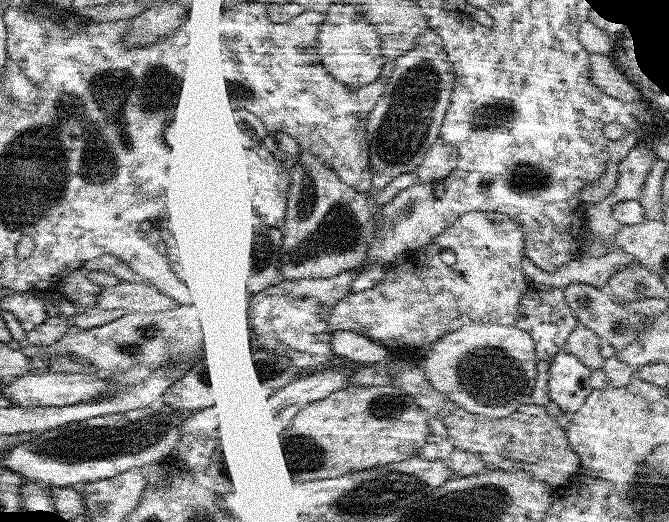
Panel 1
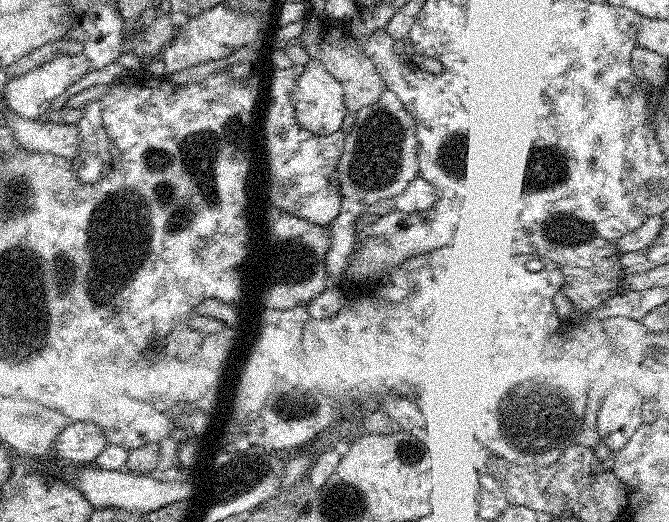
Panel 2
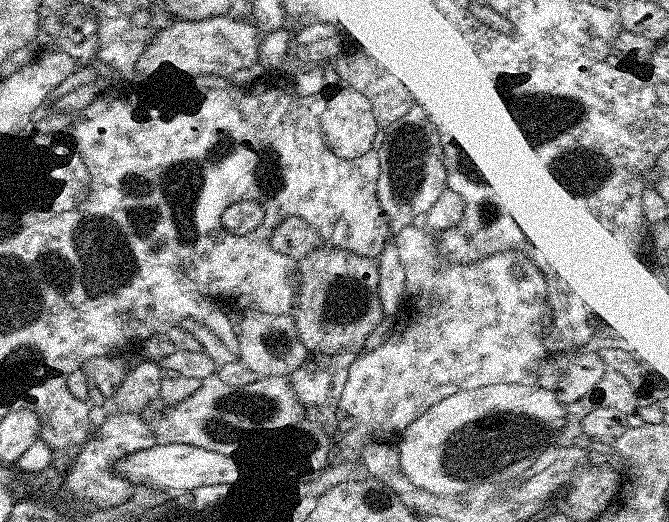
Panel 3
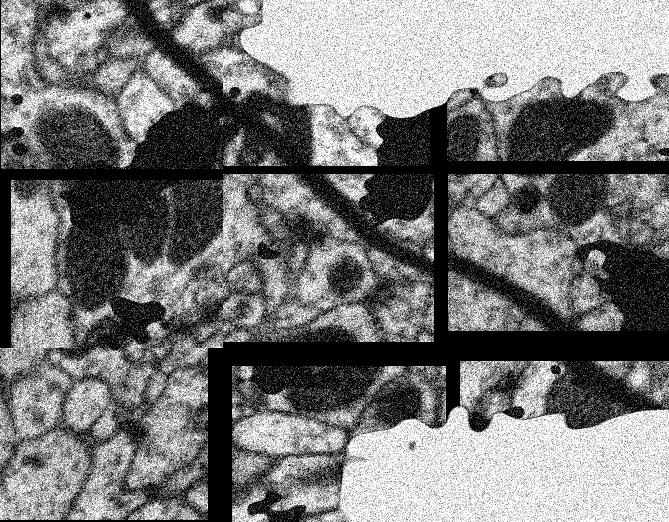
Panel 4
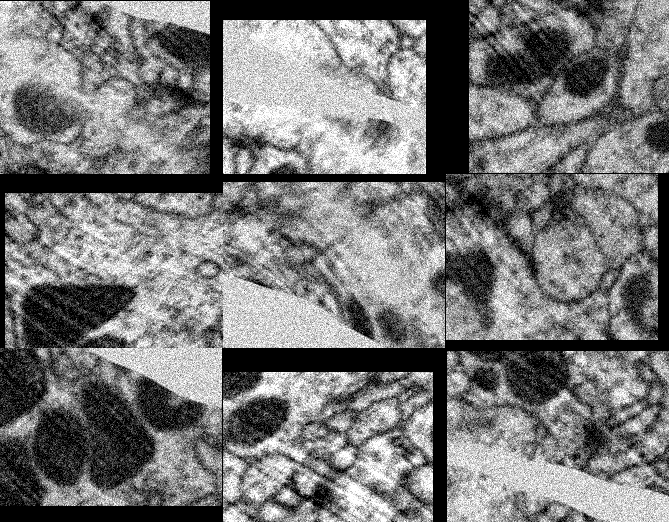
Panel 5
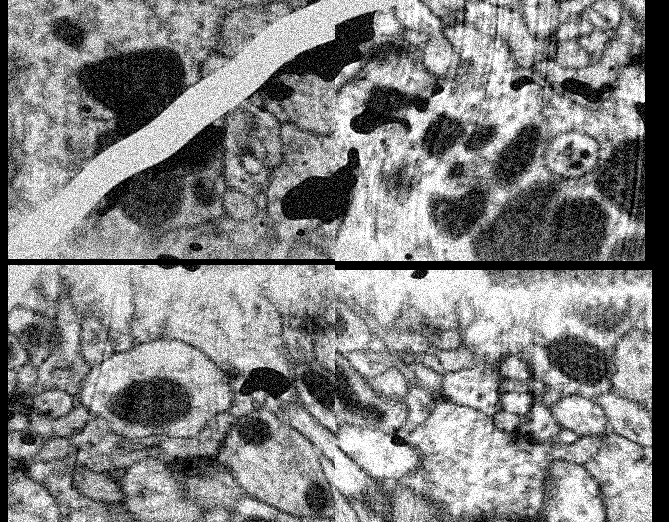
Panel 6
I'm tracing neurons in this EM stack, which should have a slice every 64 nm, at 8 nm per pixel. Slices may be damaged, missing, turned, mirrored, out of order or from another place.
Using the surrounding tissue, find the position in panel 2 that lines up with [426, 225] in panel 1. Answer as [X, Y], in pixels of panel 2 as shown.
[401, 252]

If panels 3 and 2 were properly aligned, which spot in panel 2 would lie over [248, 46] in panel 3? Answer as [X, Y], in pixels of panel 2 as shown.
[250, 29]

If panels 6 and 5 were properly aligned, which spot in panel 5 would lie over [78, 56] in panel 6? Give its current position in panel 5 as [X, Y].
[133, 277]

